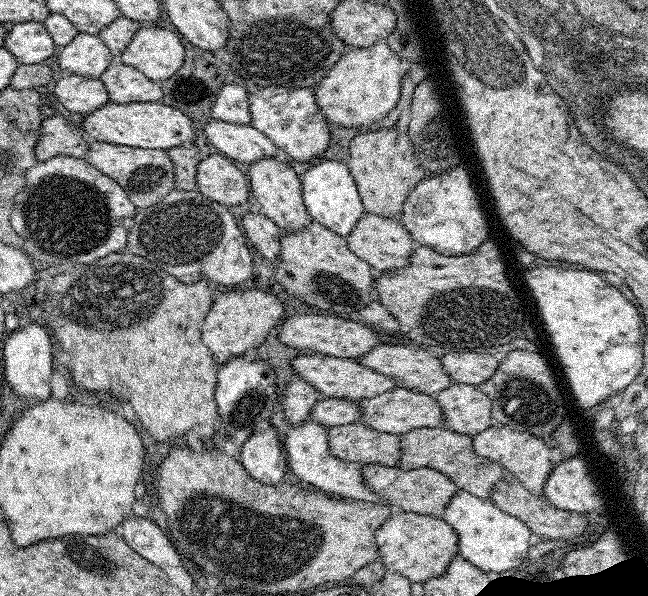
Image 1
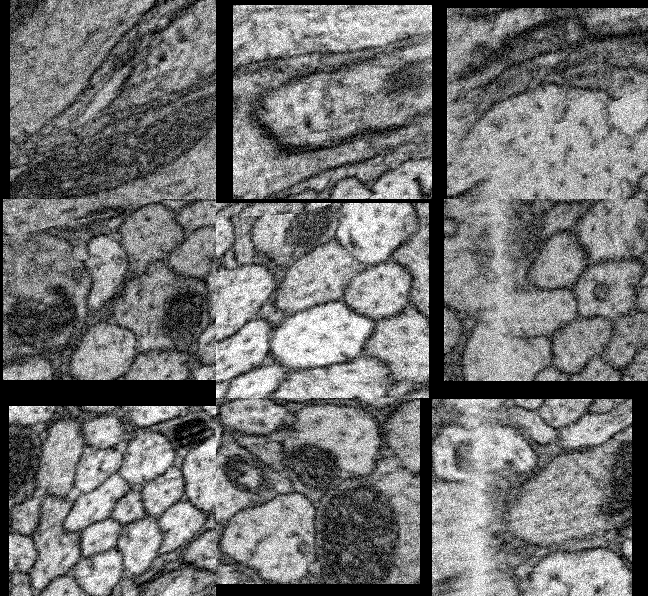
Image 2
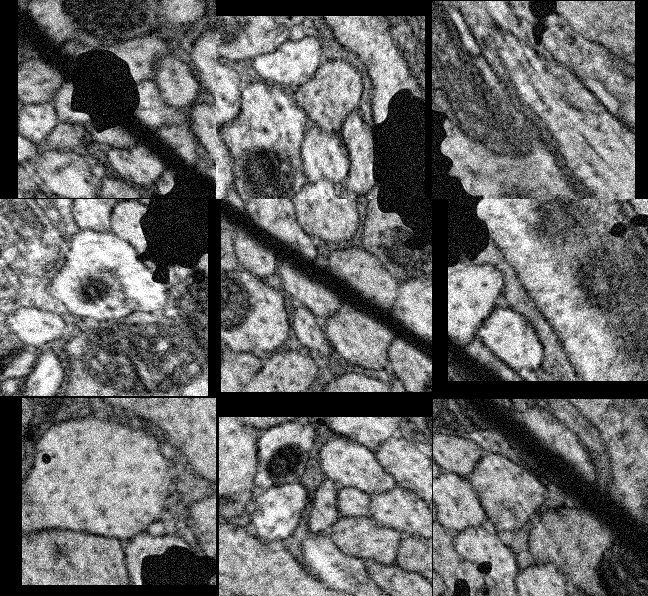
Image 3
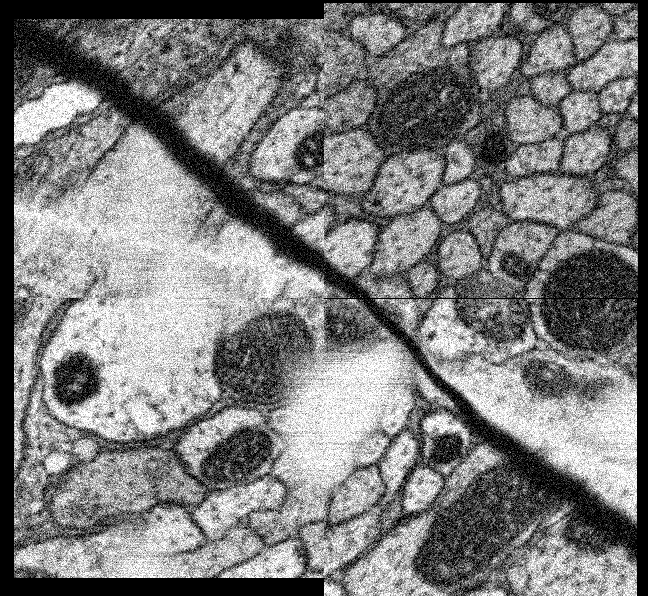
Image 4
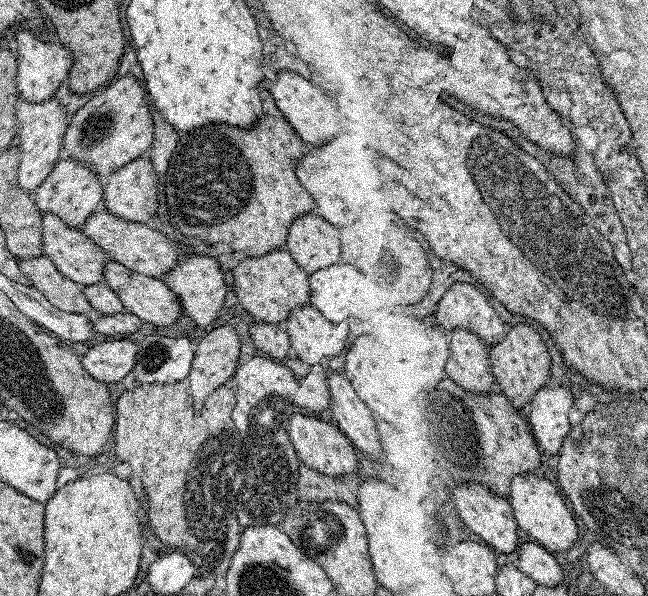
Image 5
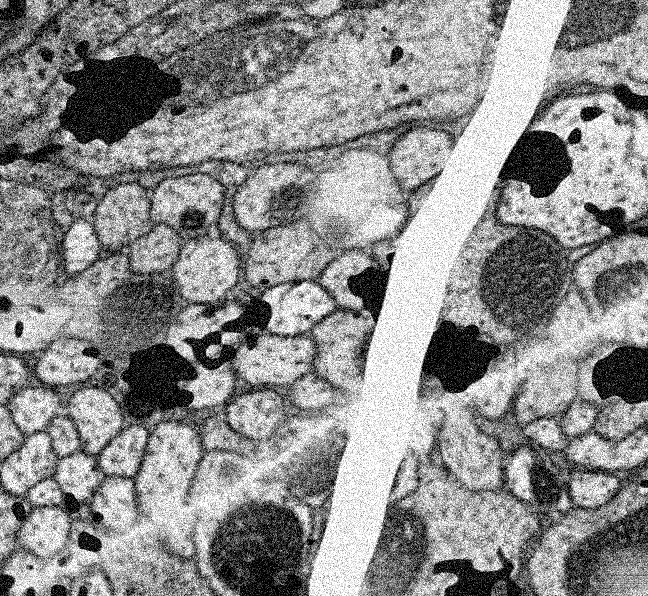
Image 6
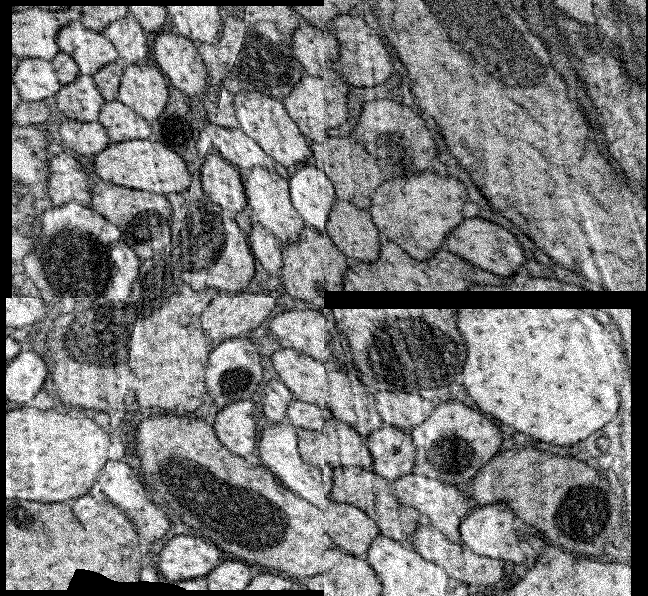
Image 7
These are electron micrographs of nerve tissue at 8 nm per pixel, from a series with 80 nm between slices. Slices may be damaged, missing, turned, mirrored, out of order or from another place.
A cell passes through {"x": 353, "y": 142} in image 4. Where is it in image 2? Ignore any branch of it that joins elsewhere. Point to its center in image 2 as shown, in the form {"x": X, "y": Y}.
{"x": 225, "y": 304}

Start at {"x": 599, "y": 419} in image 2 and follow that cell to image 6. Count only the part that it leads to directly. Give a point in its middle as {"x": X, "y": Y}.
{"x": 593, "y": 452}

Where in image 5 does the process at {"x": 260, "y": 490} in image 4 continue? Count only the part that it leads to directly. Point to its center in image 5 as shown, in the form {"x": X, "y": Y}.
{"x": 42, "y": 136}

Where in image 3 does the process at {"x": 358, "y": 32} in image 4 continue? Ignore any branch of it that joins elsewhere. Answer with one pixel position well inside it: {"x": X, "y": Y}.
{"x": 291, "y": 64}

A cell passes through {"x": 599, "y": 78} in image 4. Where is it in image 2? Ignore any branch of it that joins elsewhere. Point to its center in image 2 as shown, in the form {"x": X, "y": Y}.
{"x": 98, "y": 504}

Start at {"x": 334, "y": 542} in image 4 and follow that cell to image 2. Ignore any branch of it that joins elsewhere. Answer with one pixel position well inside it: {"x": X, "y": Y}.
{"x": 647, "y": 366}

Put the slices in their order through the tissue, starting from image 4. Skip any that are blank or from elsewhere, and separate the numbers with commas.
4, 6, 1, 7, 5, 3, 2

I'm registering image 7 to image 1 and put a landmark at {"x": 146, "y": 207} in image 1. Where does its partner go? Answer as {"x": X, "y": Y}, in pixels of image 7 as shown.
{"x": 145, "y": 257}

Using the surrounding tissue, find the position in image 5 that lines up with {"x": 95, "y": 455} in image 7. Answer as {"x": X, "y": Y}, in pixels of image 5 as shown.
{"x": 99, "y": 493}

